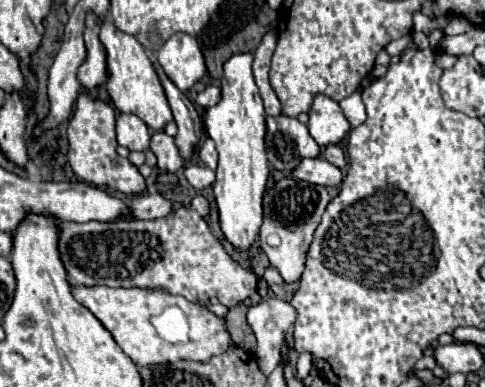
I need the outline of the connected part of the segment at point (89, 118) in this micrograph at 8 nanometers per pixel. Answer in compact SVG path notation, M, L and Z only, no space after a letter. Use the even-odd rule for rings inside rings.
M81 94L77 98L75 114L69 120L69 164L73 172L83 178L89 184L95 186L109 186L113 190L119 190L123 194L135 196L143 194L147 190L145 178L139 174L139 170L127 160L121 158L117 150L117 140L115 140L115 112L107 102L101 102L93 98L91 94Z

